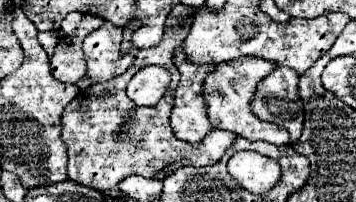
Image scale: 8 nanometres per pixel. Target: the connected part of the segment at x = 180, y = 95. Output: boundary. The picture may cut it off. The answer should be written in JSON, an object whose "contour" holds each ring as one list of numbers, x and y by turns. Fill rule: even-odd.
{"contour":[[183,46,175,50,175,66,181,72,181,82,175,90,175,106,171,114,171,128,179,140,199,142,207,132,211,132,211,122,207,118,207,104,203,98,205,76,215,66,191,64,187,60]]}

